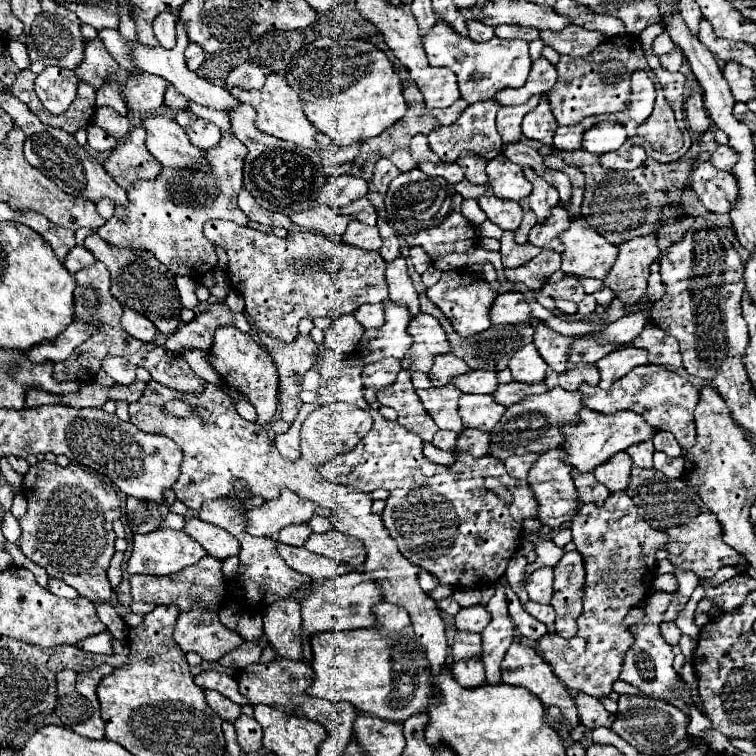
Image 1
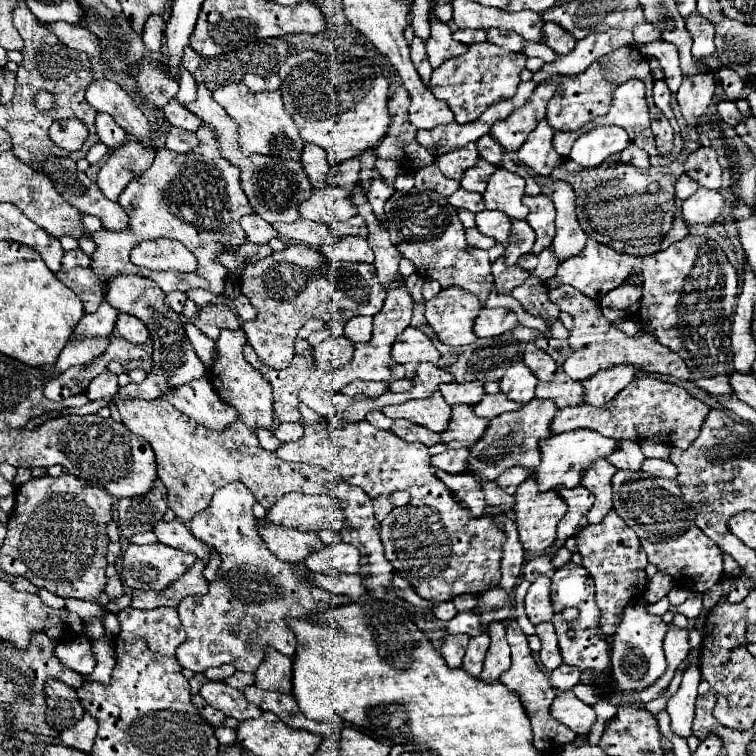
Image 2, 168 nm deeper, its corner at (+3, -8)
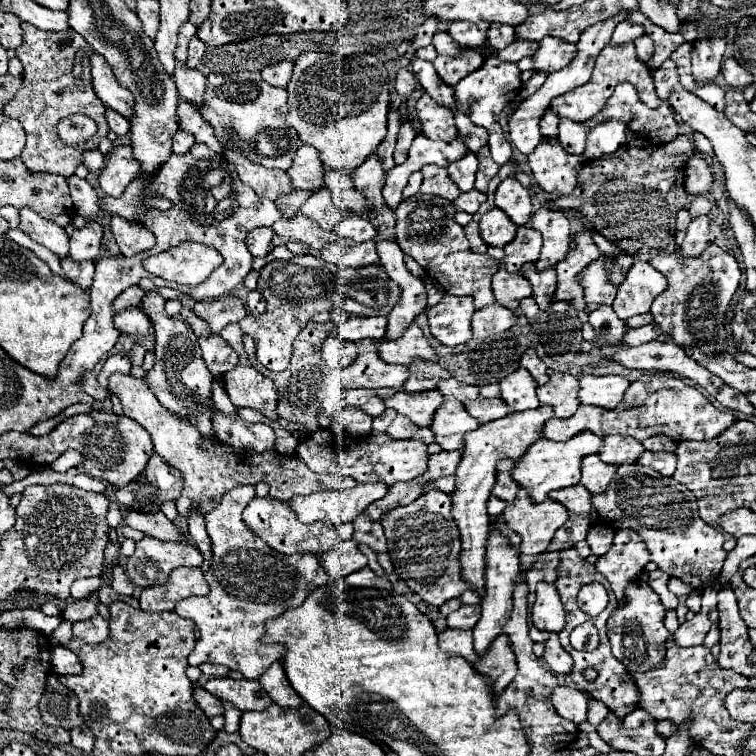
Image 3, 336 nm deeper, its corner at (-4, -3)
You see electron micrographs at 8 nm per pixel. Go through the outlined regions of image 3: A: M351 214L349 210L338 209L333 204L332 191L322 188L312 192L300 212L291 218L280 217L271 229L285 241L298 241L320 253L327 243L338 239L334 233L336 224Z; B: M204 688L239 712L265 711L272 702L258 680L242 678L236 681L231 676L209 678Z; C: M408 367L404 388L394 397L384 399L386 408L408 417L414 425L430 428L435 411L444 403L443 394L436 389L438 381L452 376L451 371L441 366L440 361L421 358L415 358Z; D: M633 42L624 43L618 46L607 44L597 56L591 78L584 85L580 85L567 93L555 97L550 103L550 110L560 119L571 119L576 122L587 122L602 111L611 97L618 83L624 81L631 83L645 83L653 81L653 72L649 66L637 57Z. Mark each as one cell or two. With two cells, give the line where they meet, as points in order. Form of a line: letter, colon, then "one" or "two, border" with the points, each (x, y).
A: two, border (300, 212), (310, 216), (323, 228), (333, 231)
B: one
C: two, border (435, 388), (417, 393), (403, 390)
D: one

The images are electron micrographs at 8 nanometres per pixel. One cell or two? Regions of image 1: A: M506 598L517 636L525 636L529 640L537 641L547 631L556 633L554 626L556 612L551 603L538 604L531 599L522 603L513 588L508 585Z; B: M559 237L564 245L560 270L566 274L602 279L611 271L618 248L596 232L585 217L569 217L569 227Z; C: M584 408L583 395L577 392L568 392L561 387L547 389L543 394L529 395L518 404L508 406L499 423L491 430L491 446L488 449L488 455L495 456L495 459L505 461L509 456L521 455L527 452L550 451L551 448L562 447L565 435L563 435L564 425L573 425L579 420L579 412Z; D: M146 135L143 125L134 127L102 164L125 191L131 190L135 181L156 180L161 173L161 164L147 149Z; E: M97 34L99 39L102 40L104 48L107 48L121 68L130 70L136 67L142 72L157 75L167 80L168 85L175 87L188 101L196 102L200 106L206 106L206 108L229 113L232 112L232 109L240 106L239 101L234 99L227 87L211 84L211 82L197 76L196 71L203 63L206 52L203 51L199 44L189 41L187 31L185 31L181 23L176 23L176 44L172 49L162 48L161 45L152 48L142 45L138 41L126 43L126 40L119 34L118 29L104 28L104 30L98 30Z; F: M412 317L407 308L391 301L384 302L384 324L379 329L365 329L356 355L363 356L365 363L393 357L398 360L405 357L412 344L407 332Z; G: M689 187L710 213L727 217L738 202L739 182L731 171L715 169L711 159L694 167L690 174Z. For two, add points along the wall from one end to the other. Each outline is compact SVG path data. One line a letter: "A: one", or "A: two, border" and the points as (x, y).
A: two, border (523, 603), (522, 607), (548, 630)
B: one
C: one
D: one
E: two, border (189, 41), (183, 55), (186, 66), (195, 72)
F: one
G: one

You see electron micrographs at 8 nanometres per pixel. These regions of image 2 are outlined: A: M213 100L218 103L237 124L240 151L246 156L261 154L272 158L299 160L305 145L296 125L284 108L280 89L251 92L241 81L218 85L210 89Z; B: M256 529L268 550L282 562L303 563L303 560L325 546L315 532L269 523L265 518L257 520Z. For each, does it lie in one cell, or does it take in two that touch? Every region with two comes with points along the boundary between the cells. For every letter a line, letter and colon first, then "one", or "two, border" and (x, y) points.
A: one
B: one

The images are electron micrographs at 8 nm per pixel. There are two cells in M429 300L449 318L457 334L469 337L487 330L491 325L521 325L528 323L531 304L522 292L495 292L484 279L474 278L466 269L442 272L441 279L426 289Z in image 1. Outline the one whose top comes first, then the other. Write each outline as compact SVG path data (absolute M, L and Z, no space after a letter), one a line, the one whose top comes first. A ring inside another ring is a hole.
M466 269L442 272L441 279L426 289L429 300L449 318L457 334L469 337L491 327L490 310L499 292L495 292L484 279L474 278Z
M522 292L498 293L490 310L492 325L521 325L528 323L531 316L531 304L525 300Z

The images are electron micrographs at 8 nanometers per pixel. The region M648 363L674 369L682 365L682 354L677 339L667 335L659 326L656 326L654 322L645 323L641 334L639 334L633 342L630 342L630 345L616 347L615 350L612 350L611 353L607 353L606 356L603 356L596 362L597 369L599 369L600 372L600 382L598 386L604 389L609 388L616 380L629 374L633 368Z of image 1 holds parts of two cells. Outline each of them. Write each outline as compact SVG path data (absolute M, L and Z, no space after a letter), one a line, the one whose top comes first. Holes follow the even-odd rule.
M654 322L645 323L641 334L630 342L630 345L645 348L650 364L674 369L682 365L682 354L677 339L667 335Z
M626 345L616 347L596 362L600 372L599 388L609 388L619 378L626 376L638 366L648 364L648 353L645 348Z

